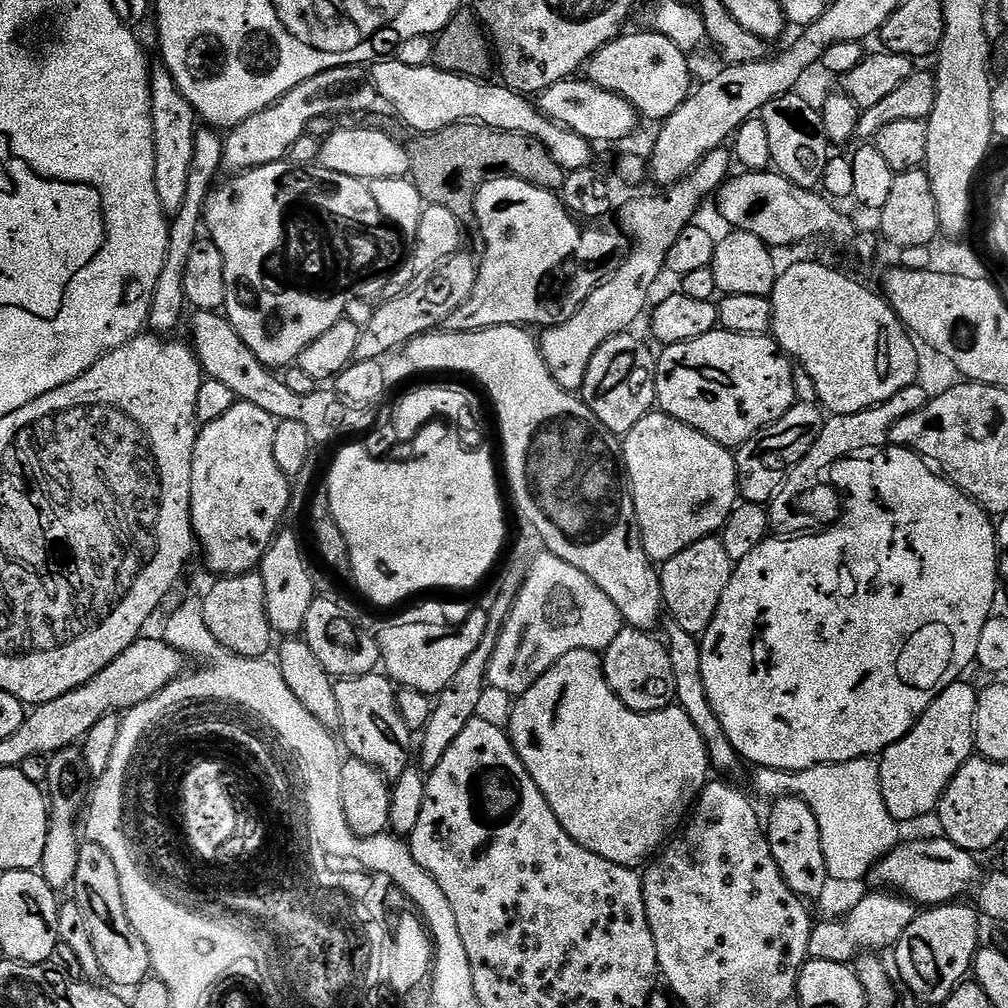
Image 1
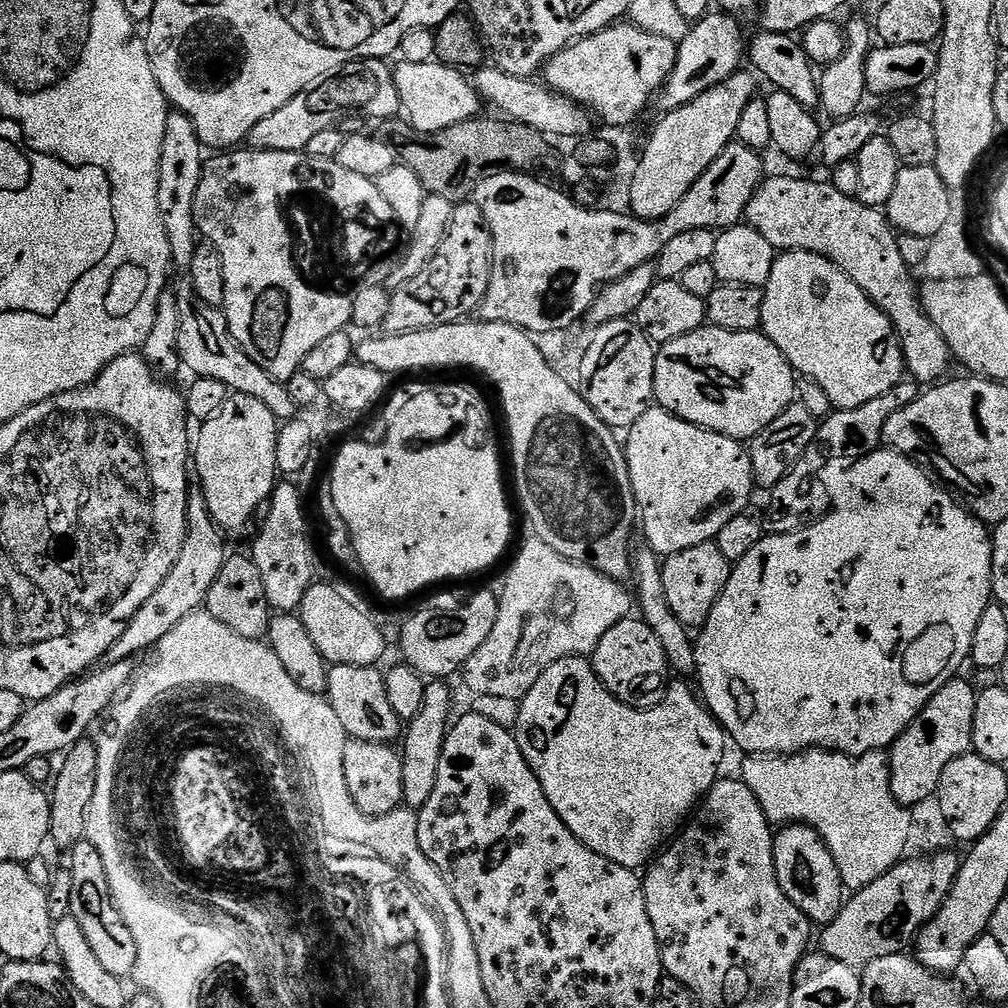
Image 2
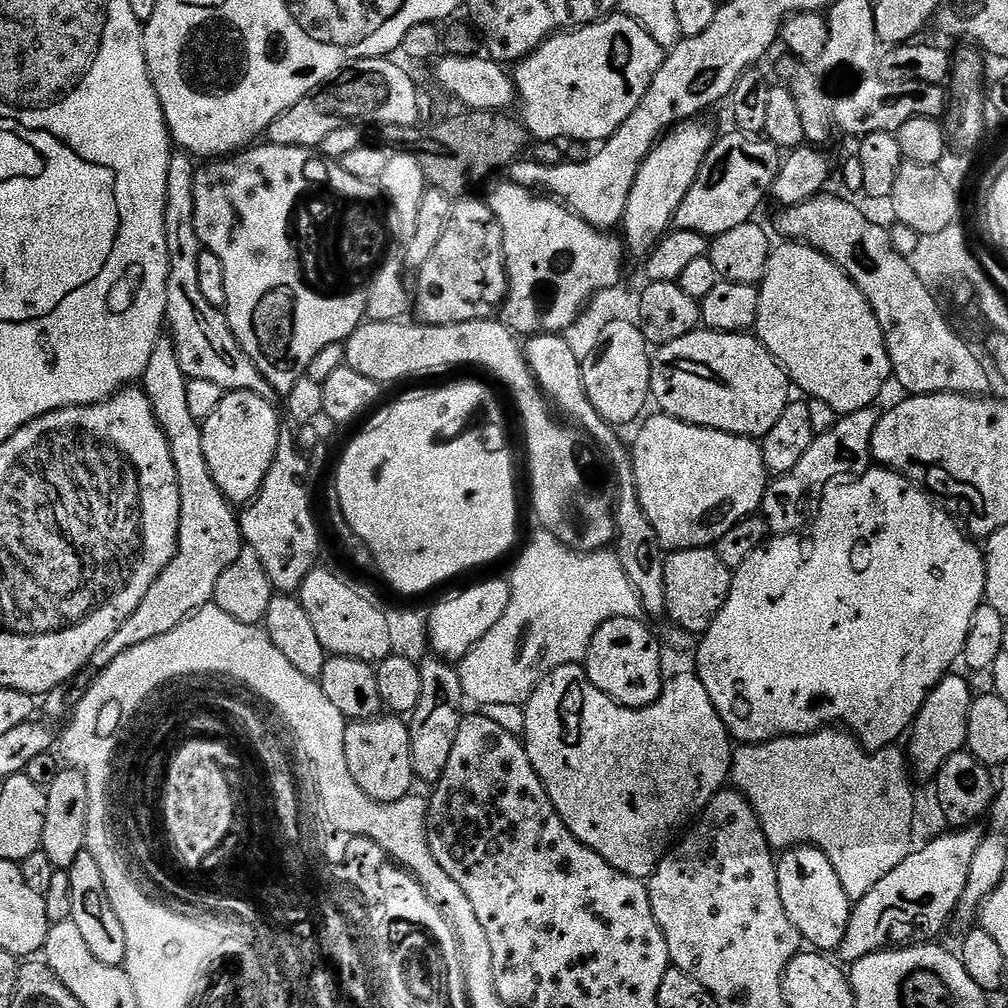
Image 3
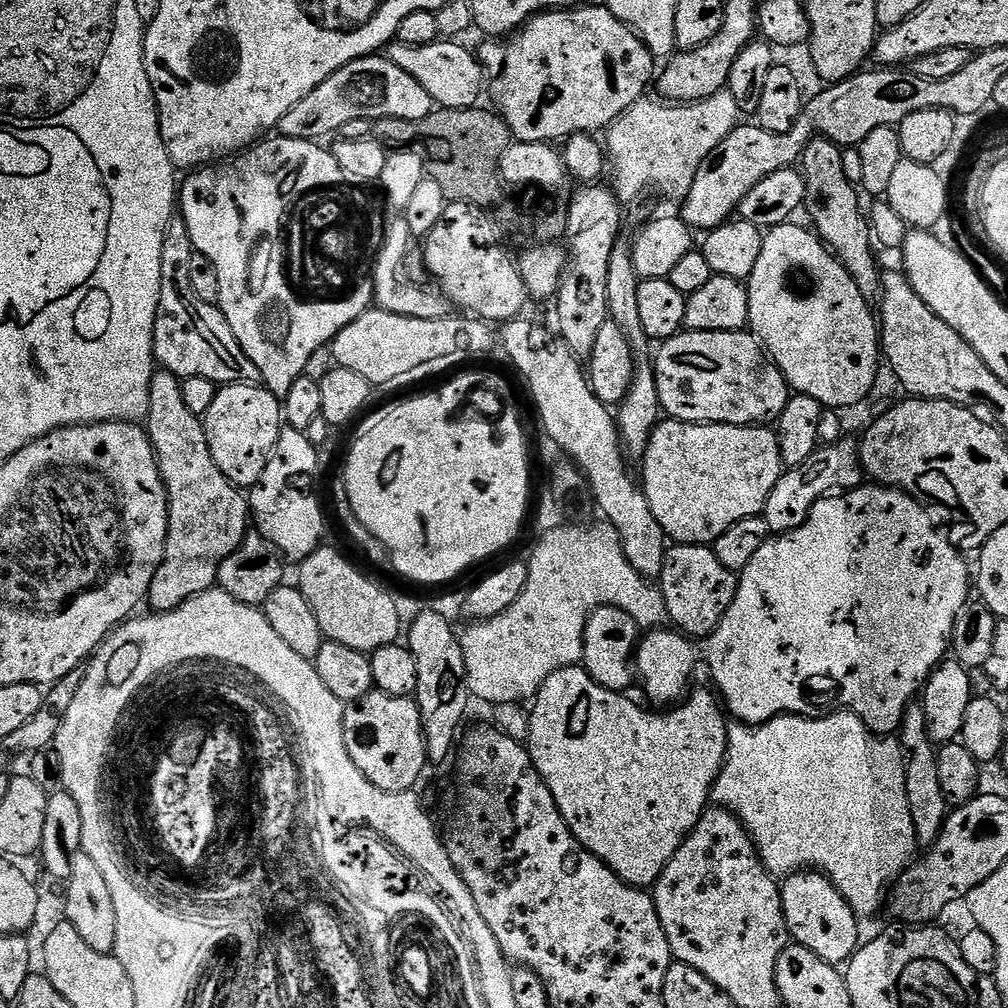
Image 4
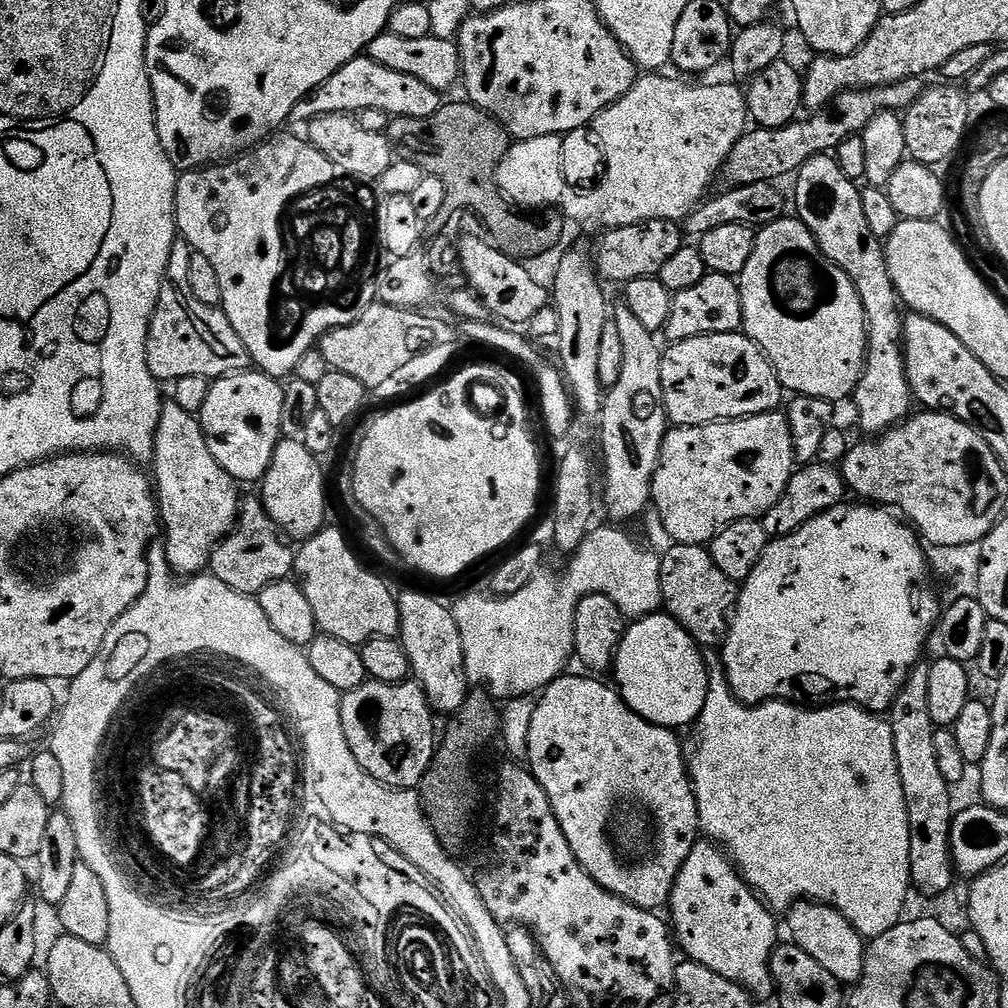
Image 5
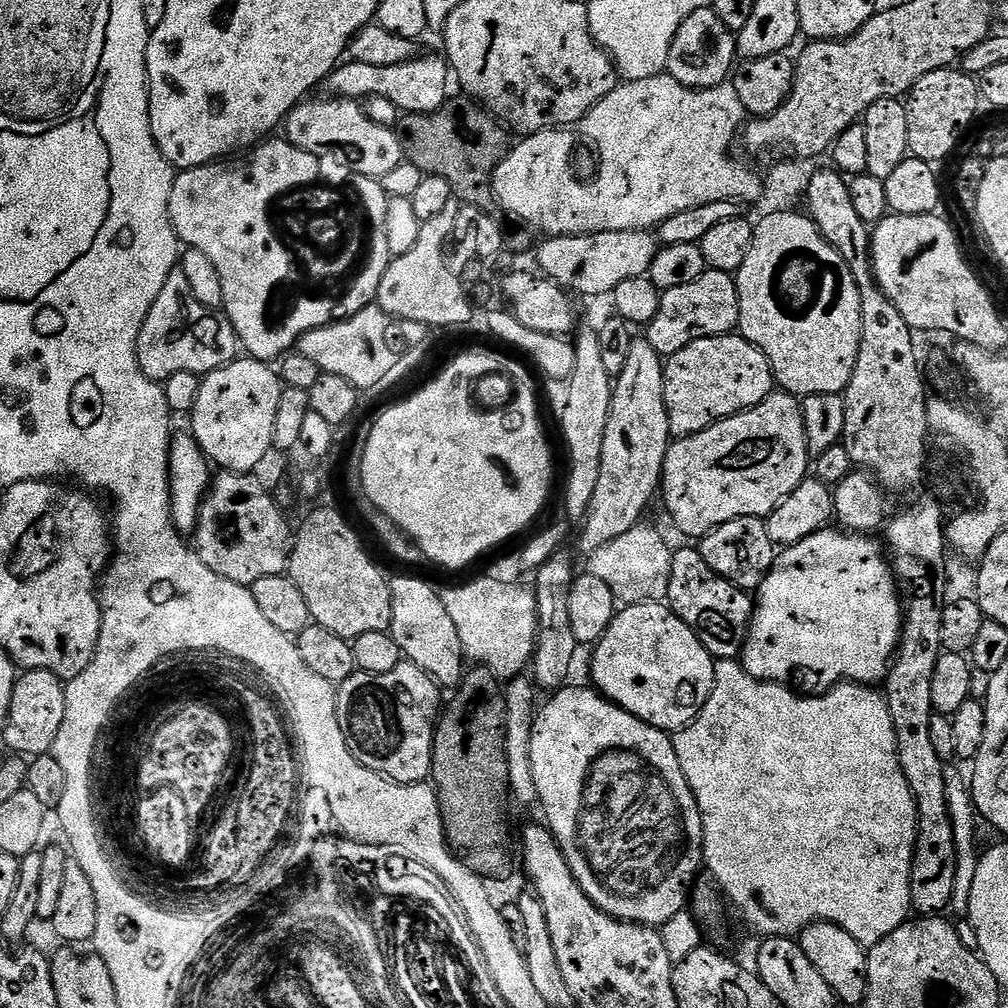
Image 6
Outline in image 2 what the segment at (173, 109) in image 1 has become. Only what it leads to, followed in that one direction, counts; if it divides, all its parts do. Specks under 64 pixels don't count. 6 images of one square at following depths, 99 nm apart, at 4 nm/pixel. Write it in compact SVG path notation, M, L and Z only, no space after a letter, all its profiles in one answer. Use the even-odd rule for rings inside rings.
M169 111L166 134L160 147L158 210L162 213L162 226L166 226L166 238L170 238L172 264L184 270L191 269L192 255L198 243L194 222L194 194L198 194L198 182L202 178L205 163L206 152L194 130L194 122L190 122L184 112Z

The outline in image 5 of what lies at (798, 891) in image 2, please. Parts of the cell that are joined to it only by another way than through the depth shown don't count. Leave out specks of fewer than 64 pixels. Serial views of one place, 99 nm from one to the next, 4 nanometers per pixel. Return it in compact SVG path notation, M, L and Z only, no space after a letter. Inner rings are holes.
M801 902L792 905L786 913L788 919L788 932L791 943L798 945L822 970L830 970L834 978L842 986L854 986L862 978L864 969L864 954L866 940L842 918L842 914L829 904L817 904L815 902Z

